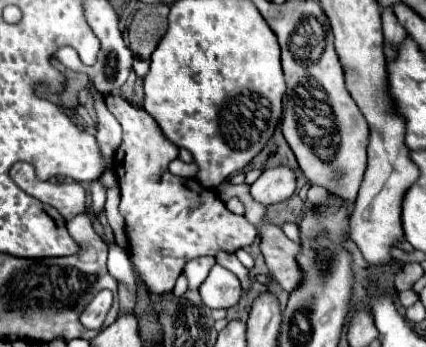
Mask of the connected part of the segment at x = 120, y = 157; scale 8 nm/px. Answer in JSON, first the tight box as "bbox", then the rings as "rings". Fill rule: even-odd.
{"bbox":[105,96,257,292],"rings":[[[121,96],[105,98],[109,112],[123,126],[123,142],[115,154],[115,174],[121,188],[121,214],[129,226],[131,260],[141,282],[157,292],[171,292],[183,266],[199,256],[215,256],[219,250],[235,252],[253,244],[257,230],[245,216],[227,210],[215,190],[201,188],[197,180],[169,174],[167,166],[179,156],[179,148],[161,132],[155,118],[141,112]]]}

